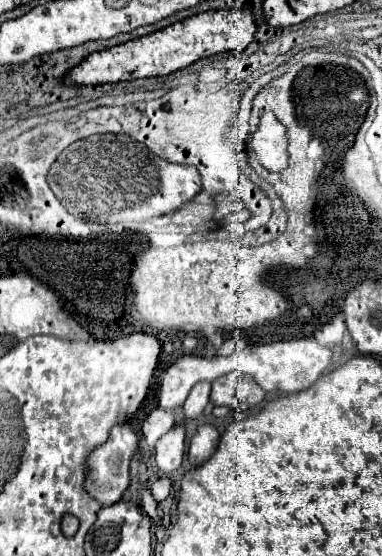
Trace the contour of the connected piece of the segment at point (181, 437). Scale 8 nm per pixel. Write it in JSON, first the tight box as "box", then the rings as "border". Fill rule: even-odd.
{"box":[155,425,185,473],"border":[[[173,425],[171,431],[167,431],[155,445],[155,463],[163,473],[171,473],[181,467],[183,461],[183,445],[185,441],[185,427]]]}

